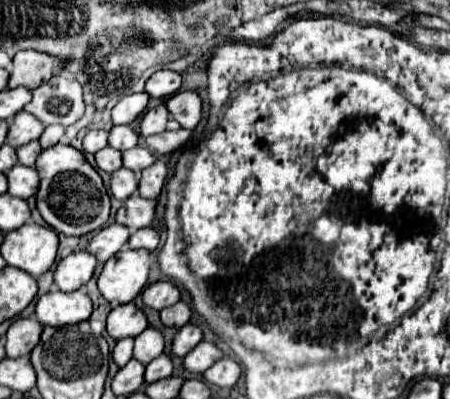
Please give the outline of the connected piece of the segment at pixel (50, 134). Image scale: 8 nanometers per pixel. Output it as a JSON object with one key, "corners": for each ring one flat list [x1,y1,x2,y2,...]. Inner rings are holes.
{"corners":[[50,125,50,127,44,129,44,133,42,133,42,137,40,137,38,141,40,141,42,147,46,149,46,147,58,143,58,141,62,139,62,135,64,135,64,127,62,127,62,125]]}

